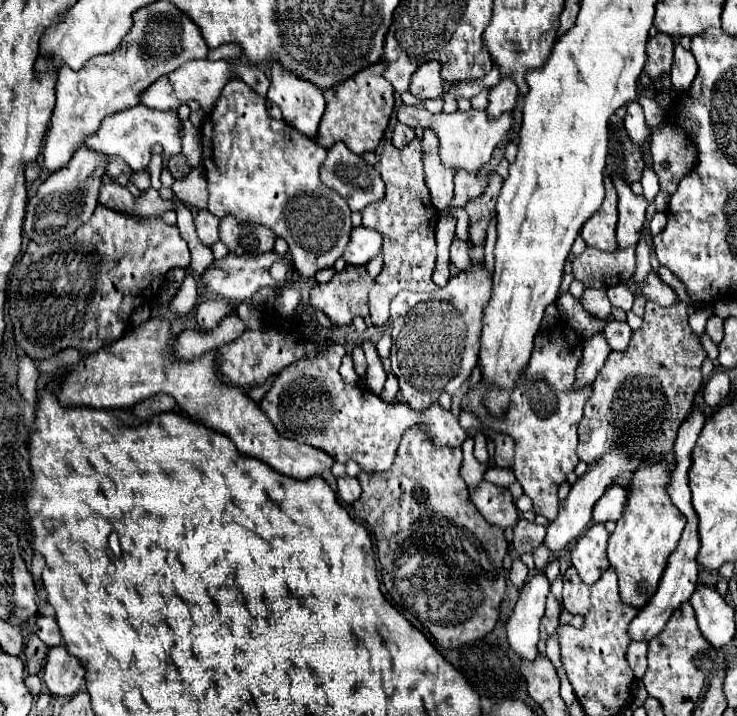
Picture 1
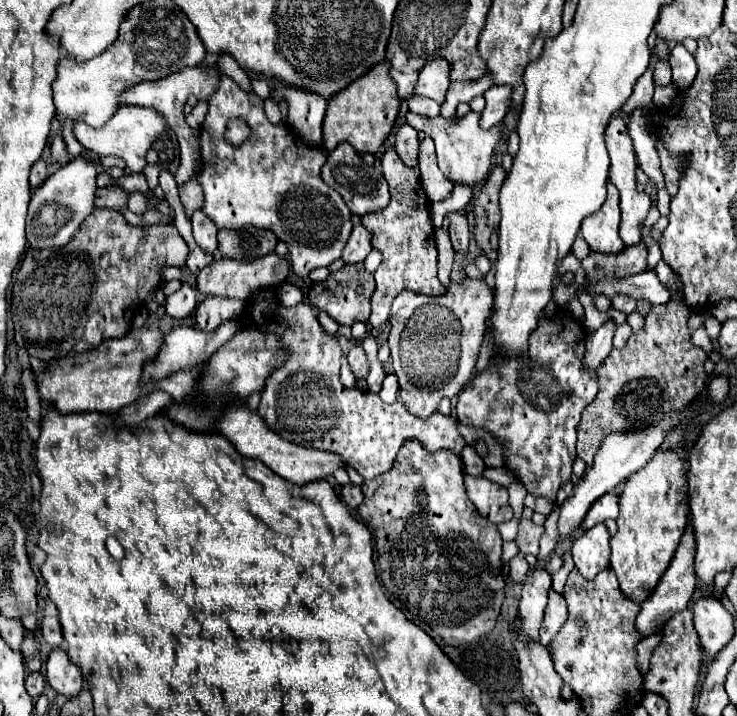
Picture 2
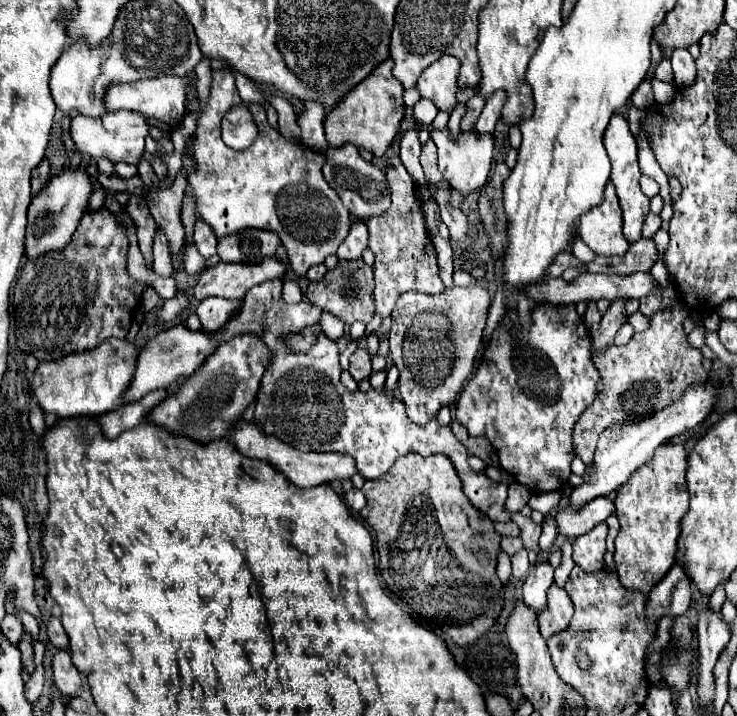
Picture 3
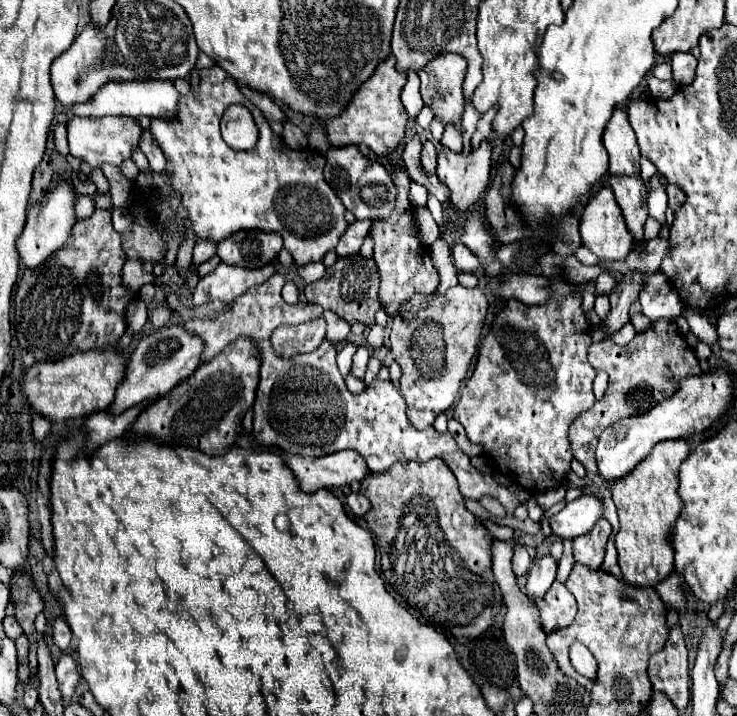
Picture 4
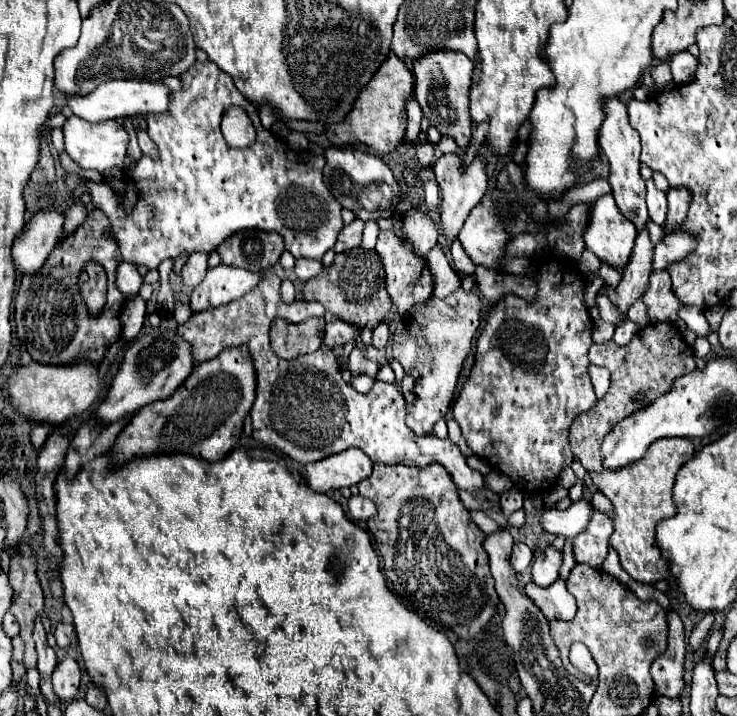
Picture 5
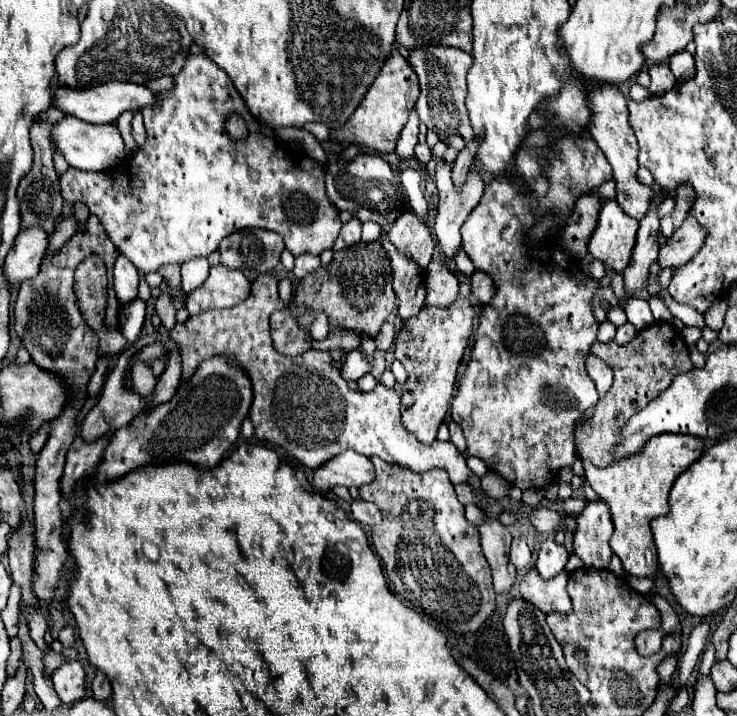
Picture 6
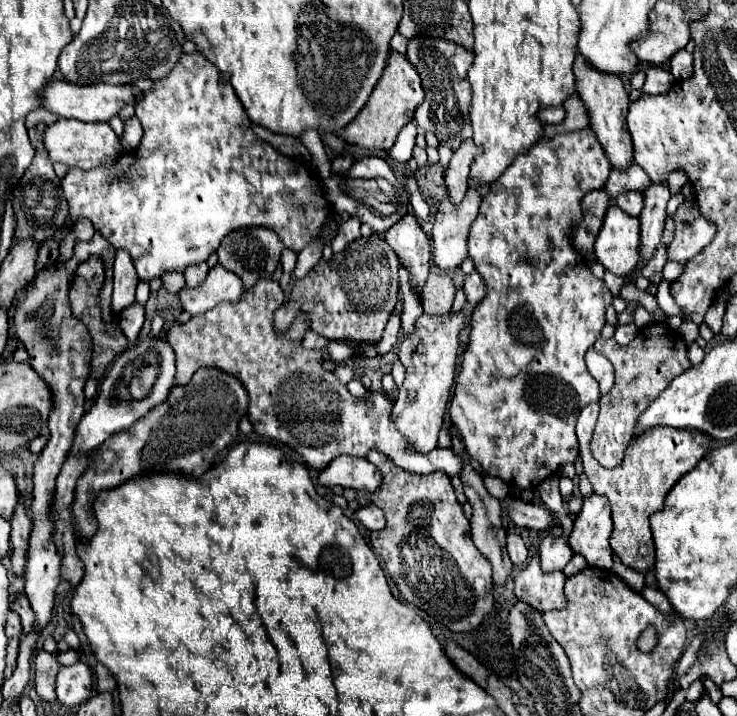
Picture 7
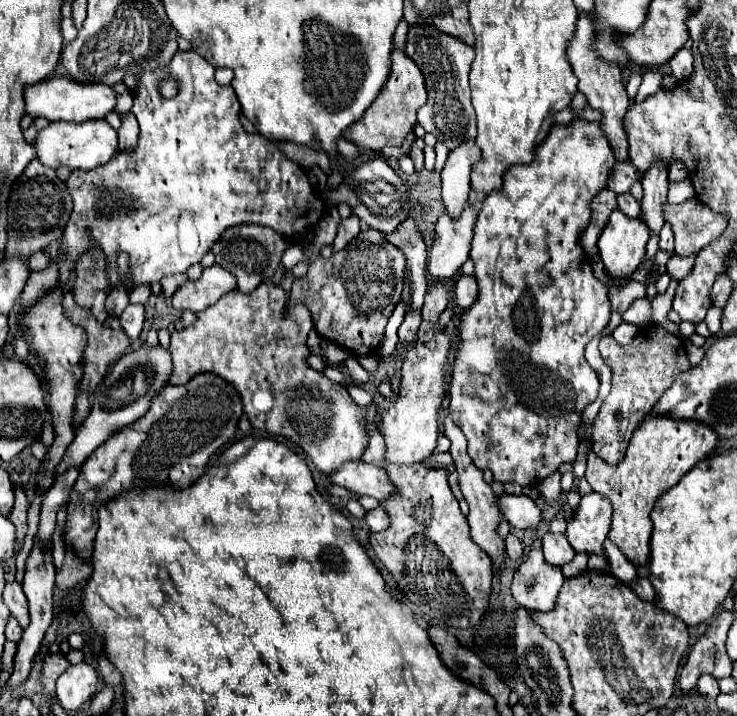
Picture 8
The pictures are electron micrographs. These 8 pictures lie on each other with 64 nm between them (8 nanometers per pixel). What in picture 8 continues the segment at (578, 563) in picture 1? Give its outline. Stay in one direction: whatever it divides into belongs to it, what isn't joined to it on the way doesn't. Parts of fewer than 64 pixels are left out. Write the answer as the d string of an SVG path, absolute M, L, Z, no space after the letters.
M596 492L582 496L566 528L566 536L572 548L576 552L604 554L602 544L610 530L610 516L612 516L612 506L606 496Z

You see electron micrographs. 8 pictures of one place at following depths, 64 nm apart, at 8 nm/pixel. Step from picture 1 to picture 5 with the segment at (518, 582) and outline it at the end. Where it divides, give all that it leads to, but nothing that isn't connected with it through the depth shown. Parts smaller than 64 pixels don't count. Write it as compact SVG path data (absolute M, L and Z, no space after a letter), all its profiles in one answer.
M516 542L514 544L514 550L512 550L512 568L518 572L518 574L522 574L530 564L532 564L532 558L534 558L534 554L532 554L532 550L524 544L524 542Z

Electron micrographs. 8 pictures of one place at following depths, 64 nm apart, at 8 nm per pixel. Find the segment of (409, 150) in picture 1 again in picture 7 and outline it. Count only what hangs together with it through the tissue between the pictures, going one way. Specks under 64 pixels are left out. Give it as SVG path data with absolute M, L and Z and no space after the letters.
M400 268L400 292L404 296L404 310L402 310L402 334L410 334L414 330L416 320L422 316L420 298L414 296L410 284L408 284L408 270Z

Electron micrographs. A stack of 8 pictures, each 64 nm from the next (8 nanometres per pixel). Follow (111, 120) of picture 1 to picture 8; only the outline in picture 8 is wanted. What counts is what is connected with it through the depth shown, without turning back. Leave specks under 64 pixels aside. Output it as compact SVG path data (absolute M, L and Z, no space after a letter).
M88 120L80 124L50 122L44 130L38 132L34 140L34 150L38 160L48 168L56 170L60 166L68 166L72 170L92 170L112 158L112 152L118 150L118 136L106 120Z

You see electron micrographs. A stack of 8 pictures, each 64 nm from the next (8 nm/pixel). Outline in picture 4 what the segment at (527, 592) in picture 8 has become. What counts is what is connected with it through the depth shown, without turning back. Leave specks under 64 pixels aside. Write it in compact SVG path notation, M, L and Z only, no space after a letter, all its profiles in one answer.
M554 582L550 590L536 600L536 606L540 610L540 618L546 634L556 628L564 628L572 624L578 610L574 596L566 590L562 582Z

